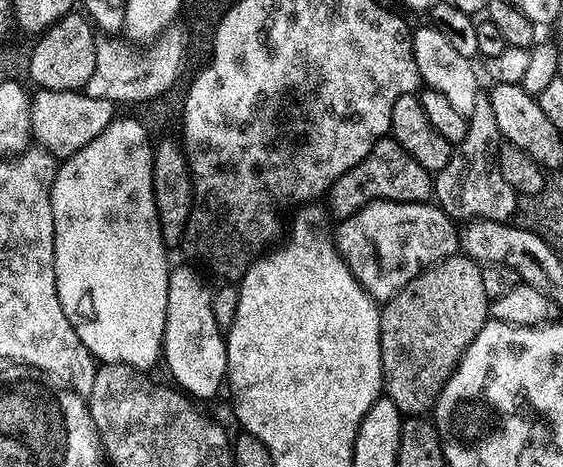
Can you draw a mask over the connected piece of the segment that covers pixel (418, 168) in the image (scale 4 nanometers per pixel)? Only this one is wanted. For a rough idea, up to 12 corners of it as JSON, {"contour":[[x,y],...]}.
{"contour":[[394,138],[331,181],[335,222],[375,200],[426,204],[432,173]]}

